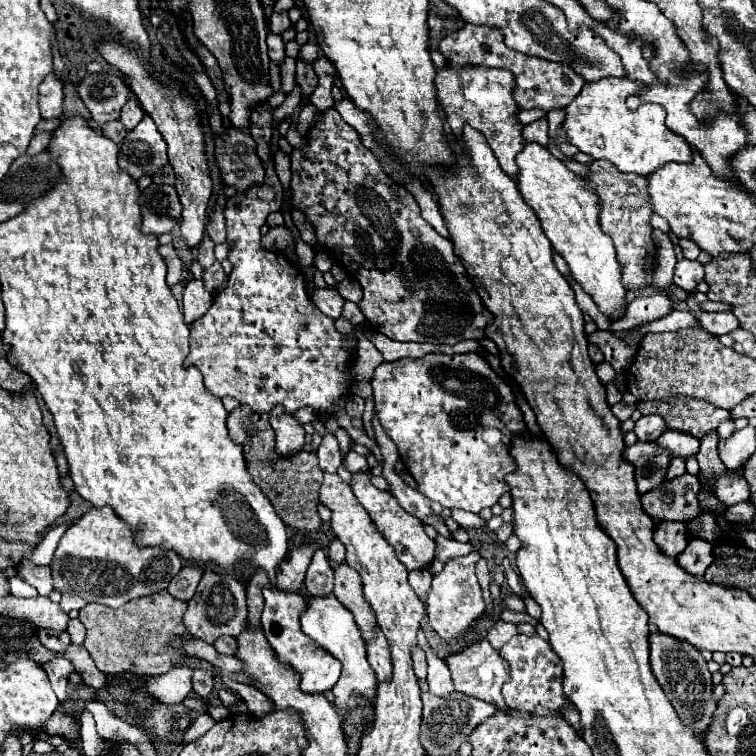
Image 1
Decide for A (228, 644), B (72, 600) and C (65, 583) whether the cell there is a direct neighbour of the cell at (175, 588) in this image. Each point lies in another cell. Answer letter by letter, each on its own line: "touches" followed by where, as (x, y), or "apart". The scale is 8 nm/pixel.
A: apart
B: apart
C: touches (174, 576)

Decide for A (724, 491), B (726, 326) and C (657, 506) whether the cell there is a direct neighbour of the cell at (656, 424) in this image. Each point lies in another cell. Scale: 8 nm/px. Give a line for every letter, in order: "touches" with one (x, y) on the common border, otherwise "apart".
A: apart
B: apart
C: apart

